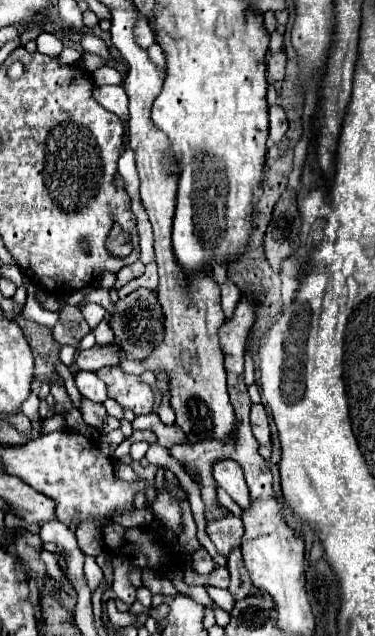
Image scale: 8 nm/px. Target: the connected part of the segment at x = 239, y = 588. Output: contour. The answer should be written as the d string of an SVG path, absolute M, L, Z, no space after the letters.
M233 550L233 554L229 554L227 558L227 570L231 574L231 582L229 582L229 592L233 594L235 600L241 600L245 596L249 596L253 592L253 582L249 578L249 572L243 566L243 558L241 558L241 550Z

